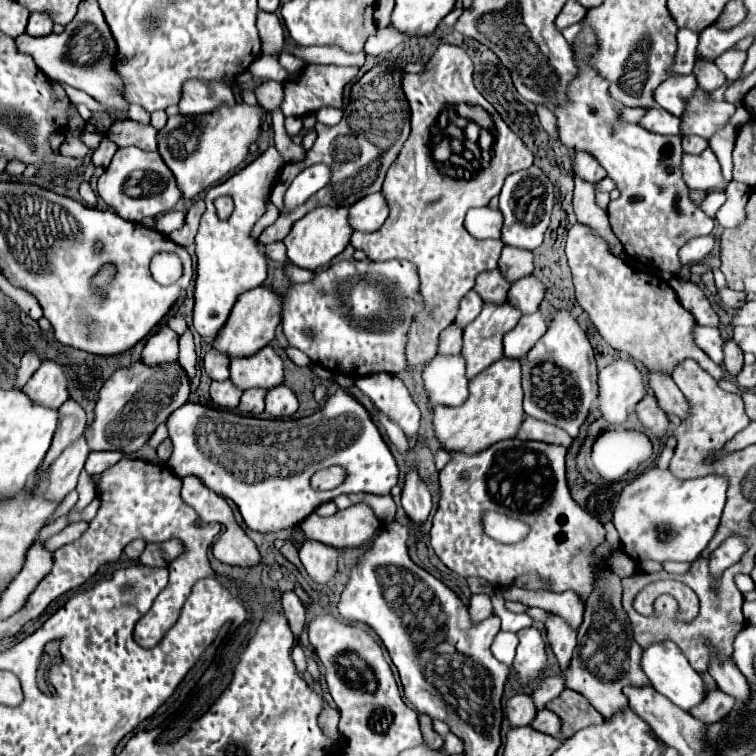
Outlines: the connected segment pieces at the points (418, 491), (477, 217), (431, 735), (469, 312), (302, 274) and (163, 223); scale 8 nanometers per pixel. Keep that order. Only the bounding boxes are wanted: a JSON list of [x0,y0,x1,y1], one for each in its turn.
[[401,467,433,523],[465,207,503,239],[419,715,443,749],[455,289,483,327],[285,265,315,283],[155,209,185,235]]

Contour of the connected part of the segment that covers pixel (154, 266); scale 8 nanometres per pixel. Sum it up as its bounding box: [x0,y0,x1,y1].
[151,253,181,285]

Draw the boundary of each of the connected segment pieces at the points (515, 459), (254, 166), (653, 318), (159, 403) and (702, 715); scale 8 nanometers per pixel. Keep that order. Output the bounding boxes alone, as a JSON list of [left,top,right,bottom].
[[429,439,605,595],[193,145,284,341],[565,225,725,379],[87,361,189,455],[689,689,735,725]]

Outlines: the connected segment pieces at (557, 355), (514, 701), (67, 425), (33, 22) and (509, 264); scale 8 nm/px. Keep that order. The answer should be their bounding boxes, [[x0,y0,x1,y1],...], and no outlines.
[[523,311,597,439],[507,693,537,727],[43,399,87,465],[27,13,53,37],[499,247,533,283]]

